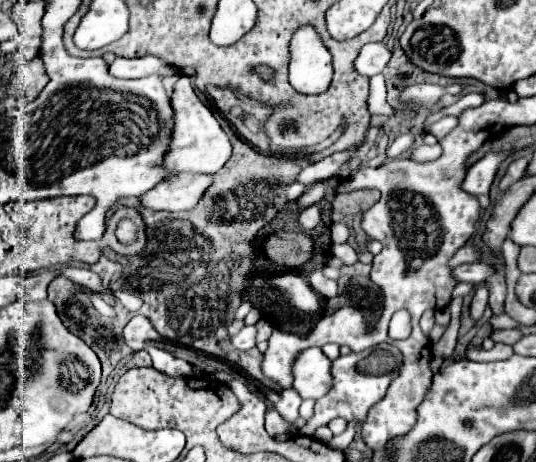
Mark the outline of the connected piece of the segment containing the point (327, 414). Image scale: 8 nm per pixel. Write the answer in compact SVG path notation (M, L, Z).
M371 350L351 352L351 354L339 356L335 360L335 386L331 388L331 392L327 396L323 396L323 398L317 400L315 412L313 412L311 420L307 420L307 424L301 428L303 434L313 436L313 430L315 428L329 424L333 418L345 418L347 422L363 422L365 416L367 416L367 412L369 412L369 408L375 406L379 400L385 398L387 388L393 382L395 374L393 372L387 372L387 374L375 374L375 376L371 376L371 374L361 372L359 370L359 362L365 360L369 354L371 354Z

